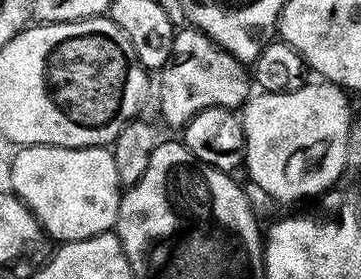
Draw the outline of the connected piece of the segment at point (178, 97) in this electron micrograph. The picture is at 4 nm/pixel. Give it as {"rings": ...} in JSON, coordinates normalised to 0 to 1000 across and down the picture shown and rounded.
{"rings":[[[535,90],[485,108],[476,190],[432,269],[438,398],[471,455],[501,462],[543,405],[590,384],[659,391],[698,337],[698,269],[684,229],[632,190]]]}

